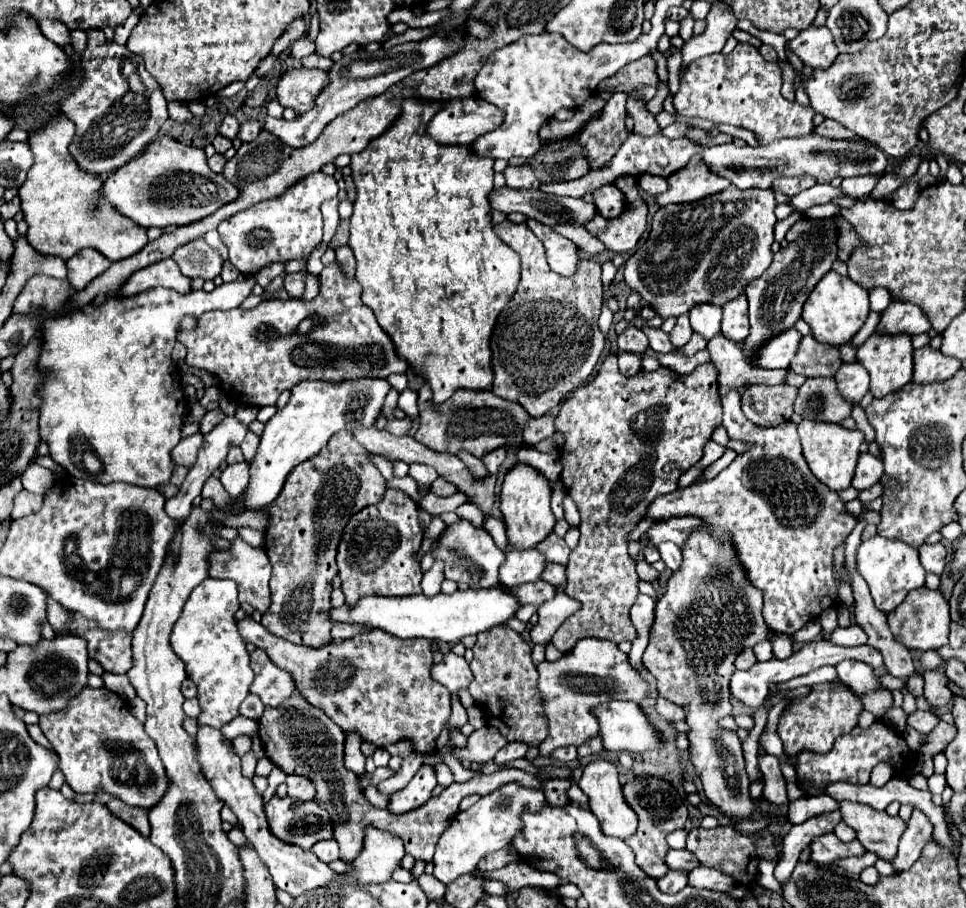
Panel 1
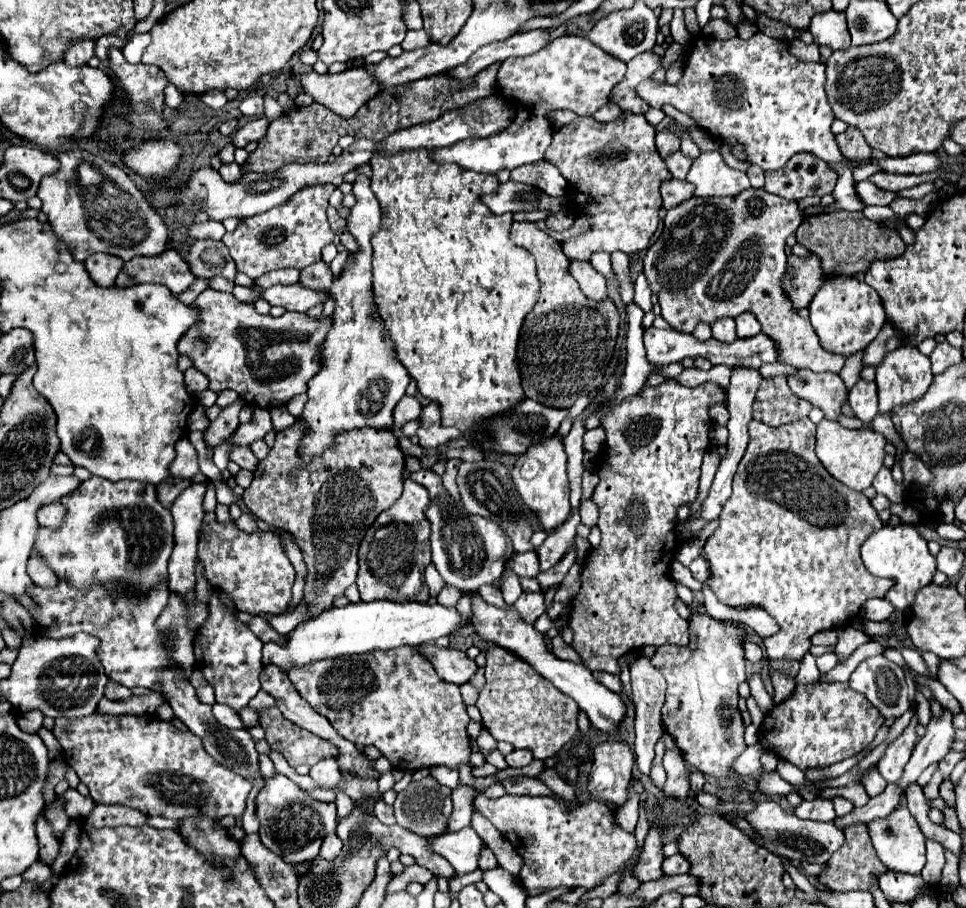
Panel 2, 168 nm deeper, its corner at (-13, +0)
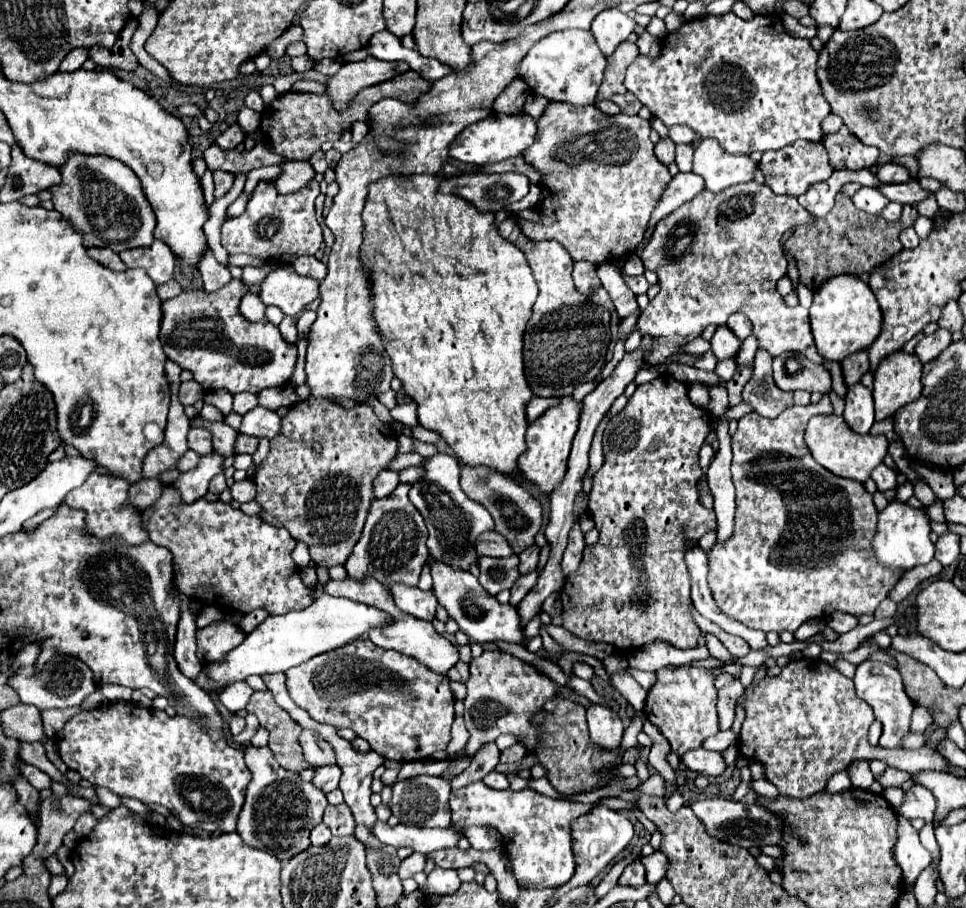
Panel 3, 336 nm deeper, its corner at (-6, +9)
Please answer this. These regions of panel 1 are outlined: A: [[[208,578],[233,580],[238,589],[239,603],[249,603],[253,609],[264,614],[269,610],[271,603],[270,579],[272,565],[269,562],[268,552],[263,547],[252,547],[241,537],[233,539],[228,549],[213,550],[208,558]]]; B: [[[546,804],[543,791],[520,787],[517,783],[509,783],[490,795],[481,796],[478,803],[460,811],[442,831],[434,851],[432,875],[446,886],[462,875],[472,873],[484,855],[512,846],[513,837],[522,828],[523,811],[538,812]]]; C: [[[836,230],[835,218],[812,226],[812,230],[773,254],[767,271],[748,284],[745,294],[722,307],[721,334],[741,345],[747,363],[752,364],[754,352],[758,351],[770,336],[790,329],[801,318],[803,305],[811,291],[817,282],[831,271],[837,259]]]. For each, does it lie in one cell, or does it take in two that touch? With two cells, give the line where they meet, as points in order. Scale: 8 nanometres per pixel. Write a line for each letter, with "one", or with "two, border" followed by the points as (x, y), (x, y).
A: one
B: one
C: two, border (745, 293), (749, 333), (741, 345)

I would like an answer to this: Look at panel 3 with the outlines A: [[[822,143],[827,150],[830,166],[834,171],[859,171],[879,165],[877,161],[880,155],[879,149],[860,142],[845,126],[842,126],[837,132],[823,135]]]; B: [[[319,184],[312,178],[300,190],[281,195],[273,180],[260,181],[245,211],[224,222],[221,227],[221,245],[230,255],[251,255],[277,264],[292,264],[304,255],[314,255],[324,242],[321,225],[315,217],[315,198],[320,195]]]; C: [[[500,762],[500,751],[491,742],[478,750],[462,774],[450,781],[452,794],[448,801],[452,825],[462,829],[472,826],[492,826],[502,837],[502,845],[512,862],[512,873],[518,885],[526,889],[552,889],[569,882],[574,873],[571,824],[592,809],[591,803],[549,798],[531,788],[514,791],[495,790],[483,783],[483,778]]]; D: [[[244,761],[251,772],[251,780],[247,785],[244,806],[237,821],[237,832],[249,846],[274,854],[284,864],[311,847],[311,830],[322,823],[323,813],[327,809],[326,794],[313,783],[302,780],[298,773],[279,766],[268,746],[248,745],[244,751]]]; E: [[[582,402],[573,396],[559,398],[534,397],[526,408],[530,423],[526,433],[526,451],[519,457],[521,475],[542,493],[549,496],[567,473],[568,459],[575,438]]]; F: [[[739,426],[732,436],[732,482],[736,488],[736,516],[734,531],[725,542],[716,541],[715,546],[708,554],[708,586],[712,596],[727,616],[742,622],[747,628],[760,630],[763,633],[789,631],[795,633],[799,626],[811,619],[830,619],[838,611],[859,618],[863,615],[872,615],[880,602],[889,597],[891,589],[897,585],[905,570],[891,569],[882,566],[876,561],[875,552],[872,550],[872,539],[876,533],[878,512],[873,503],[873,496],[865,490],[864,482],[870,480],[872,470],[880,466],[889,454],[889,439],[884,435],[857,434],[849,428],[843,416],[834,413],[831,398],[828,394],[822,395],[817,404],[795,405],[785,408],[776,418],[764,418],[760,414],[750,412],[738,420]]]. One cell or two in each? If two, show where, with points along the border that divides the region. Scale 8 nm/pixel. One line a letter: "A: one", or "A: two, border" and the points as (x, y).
A: one
B: one
C: two, border (481, 781), (479, 779), (471, 781), (462, 788), (452, 791)
D: one
E: two, border (560, 399), (556, 404), (545, 409), (530, 423)
F: two, border (834, 413), (815, 415), (806, 424), (803, 439), (817, 462), (836, 475), (862, 484)

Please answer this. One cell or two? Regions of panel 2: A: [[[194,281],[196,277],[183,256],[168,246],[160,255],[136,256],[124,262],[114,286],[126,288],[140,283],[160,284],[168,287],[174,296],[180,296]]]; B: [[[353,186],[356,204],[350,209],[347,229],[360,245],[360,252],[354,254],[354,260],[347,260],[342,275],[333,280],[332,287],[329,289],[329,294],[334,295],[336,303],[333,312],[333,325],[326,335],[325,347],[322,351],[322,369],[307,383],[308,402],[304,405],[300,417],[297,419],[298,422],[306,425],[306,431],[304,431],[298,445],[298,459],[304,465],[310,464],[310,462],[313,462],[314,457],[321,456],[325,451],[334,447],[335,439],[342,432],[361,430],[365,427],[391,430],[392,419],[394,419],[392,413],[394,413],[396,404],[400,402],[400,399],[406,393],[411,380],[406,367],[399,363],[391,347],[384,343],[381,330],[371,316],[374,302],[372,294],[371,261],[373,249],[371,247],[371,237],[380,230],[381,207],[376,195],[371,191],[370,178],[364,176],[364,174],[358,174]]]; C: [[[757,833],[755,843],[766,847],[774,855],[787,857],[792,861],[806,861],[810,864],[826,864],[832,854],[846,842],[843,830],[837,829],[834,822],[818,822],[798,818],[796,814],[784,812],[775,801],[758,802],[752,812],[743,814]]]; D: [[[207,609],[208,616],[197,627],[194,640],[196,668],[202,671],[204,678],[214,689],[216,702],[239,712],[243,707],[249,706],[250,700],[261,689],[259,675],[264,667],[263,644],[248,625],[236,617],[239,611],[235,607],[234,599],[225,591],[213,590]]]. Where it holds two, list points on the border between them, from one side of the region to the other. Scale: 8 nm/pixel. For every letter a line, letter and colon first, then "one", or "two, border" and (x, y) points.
A: one
B: one
C: one
D: one

